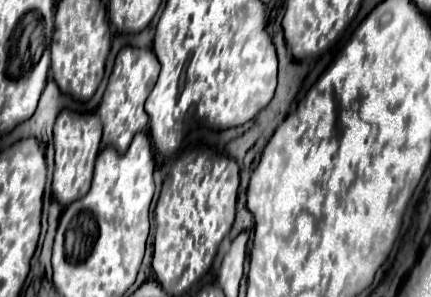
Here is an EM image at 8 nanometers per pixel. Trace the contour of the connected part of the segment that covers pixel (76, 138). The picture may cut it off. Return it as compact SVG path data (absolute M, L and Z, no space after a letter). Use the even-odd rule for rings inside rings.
M70 109L60 111L54 123L54 149L56 149L56 167L52 177L53 198L60 205L70 205L72 201L84 197L92 183L94 161L100 151L100 137L102 137L102 123L98 123L96 113L74 113Z

